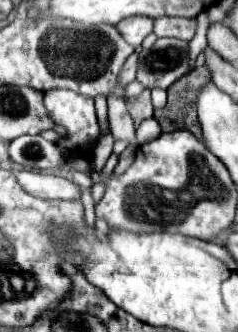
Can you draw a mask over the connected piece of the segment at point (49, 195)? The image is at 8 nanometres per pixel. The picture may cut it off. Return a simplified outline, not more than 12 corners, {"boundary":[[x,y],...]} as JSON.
{"boundary":[[19,171],[27,193],[41,199],[79,199],[73,181]]}

